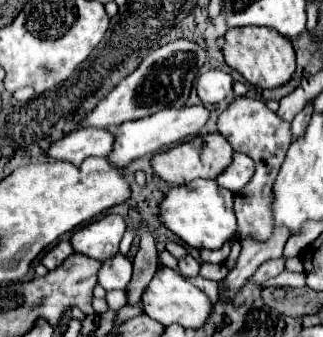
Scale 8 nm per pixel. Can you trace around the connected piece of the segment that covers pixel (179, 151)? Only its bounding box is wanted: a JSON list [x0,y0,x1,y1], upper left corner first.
[152,133,232,185]

